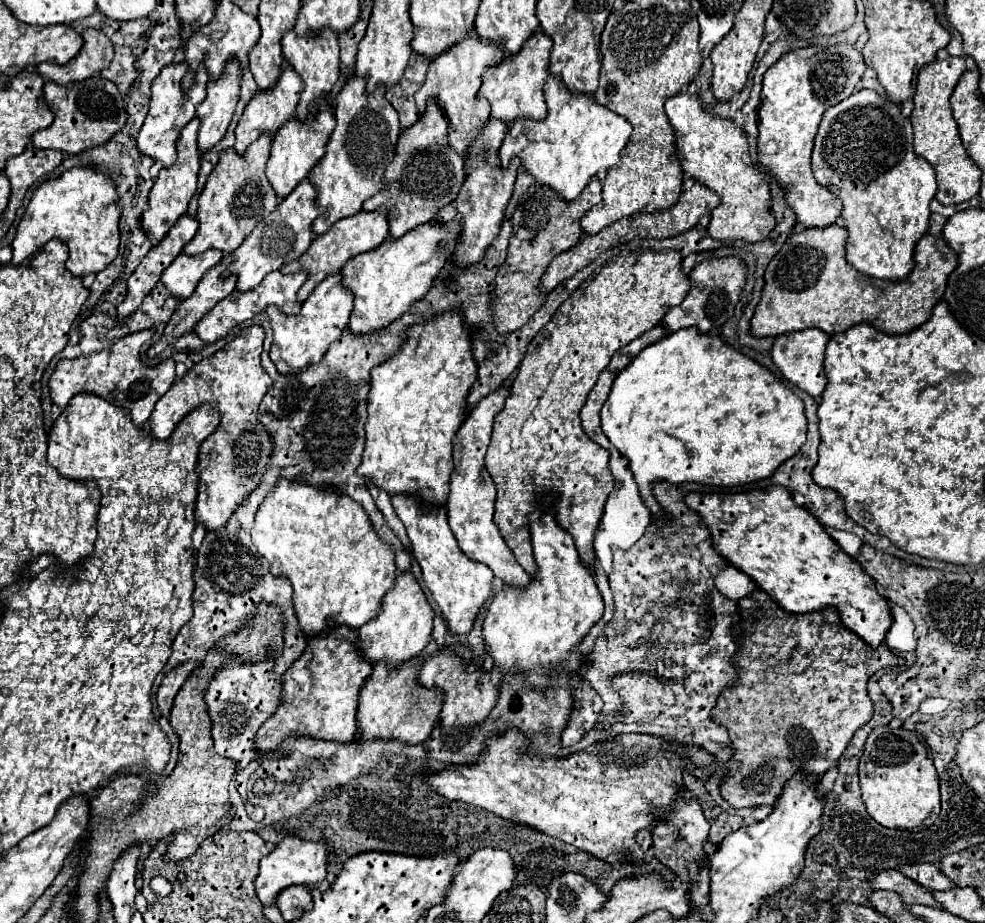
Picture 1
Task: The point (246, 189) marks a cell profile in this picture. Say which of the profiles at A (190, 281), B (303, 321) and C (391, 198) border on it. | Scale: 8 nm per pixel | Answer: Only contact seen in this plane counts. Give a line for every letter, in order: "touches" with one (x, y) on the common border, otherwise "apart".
A: touches (203, 252)
B: apart
C: apart

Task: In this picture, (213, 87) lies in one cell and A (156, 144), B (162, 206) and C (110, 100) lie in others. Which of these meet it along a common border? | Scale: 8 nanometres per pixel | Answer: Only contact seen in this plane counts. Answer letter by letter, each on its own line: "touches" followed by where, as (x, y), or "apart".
A: touches (204, 97)
B: touches (197, 134)
C: apart

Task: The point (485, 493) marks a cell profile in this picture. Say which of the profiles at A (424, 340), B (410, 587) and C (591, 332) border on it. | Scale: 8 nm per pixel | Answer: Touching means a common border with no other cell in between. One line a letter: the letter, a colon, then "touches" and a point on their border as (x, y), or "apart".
A: touches (452, 459)
B: apart
C: touches (495, 491)

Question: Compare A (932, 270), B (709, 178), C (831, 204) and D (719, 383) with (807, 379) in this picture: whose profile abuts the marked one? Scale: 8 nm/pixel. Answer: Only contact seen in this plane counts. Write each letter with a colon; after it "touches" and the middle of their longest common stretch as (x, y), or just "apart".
A: touches (804, 328)
B: apart
C: apart
D: touches (785, 381)

